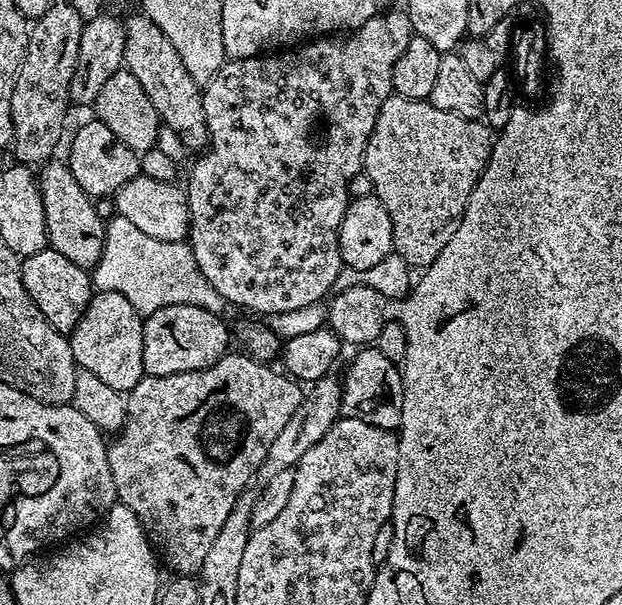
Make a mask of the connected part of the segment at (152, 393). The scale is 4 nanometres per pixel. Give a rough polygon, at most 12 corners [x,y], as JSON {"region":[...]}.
{"region":[[227,351],[148,375],[107,445],[118,502],[200,574],[303,400]]}

